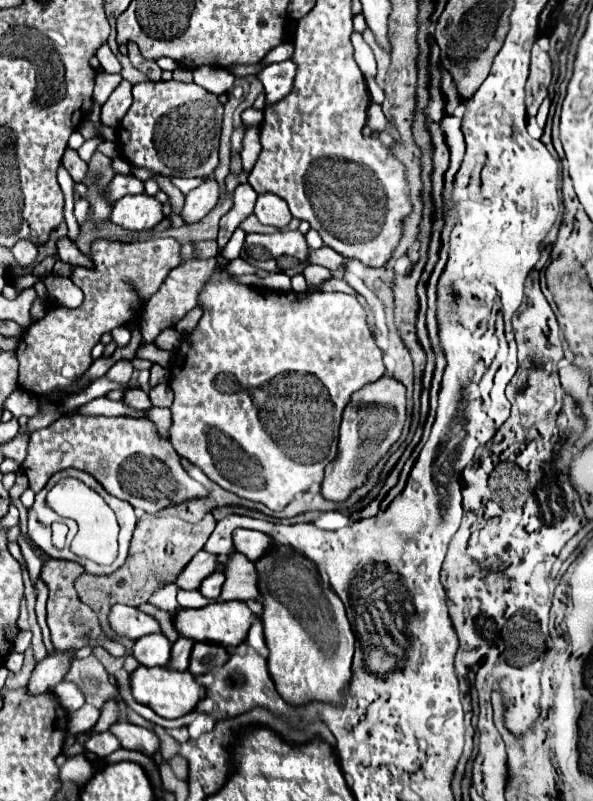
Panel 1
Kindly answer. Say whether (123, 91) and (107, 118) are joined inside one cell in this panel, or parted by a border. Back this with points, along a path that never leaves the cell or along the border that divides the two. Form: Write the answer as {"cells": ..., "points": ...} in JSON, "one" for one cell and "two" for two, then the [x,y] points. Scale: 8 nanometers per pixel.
{"cells":"one","points":[[106,114]]}

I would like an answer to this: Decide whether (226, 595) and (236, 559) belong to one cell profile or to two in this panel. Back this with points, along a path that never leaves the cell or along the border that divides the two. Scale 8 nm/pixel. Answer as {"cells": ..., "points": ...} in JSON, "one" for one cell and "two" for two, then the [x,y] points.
{"cells":"one","points":[[234,577]]}

